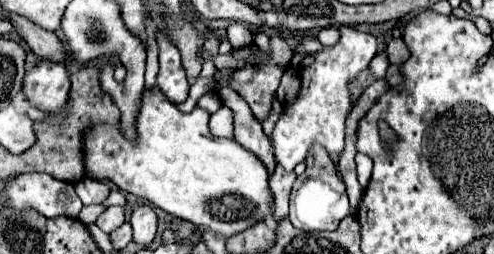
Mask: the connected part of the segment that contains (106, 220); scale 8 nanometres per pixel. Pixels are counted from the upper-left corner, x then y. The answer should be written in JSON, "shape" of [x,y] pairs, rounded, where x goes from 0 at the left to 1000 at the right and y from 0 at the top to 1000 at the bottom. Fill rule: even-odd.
{"shape":[[[221,811],[200,858],[196,858],[196,890],[213,913],[213,921],[225,921],[233,898],[241,898],[245,882],[253,874],[253,850],[249,850],[249,819],[245,811]]]}

